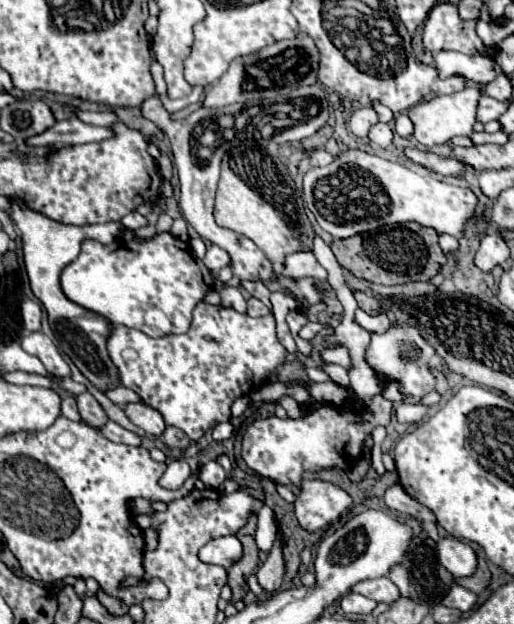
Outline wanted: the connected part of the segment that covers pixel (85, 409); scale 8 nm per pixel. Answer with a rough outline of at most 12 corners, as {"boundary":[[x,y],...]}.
{"boundary":[[89,392],[77,394],[77,408],[89,426],[107,422],[107,414]]}

